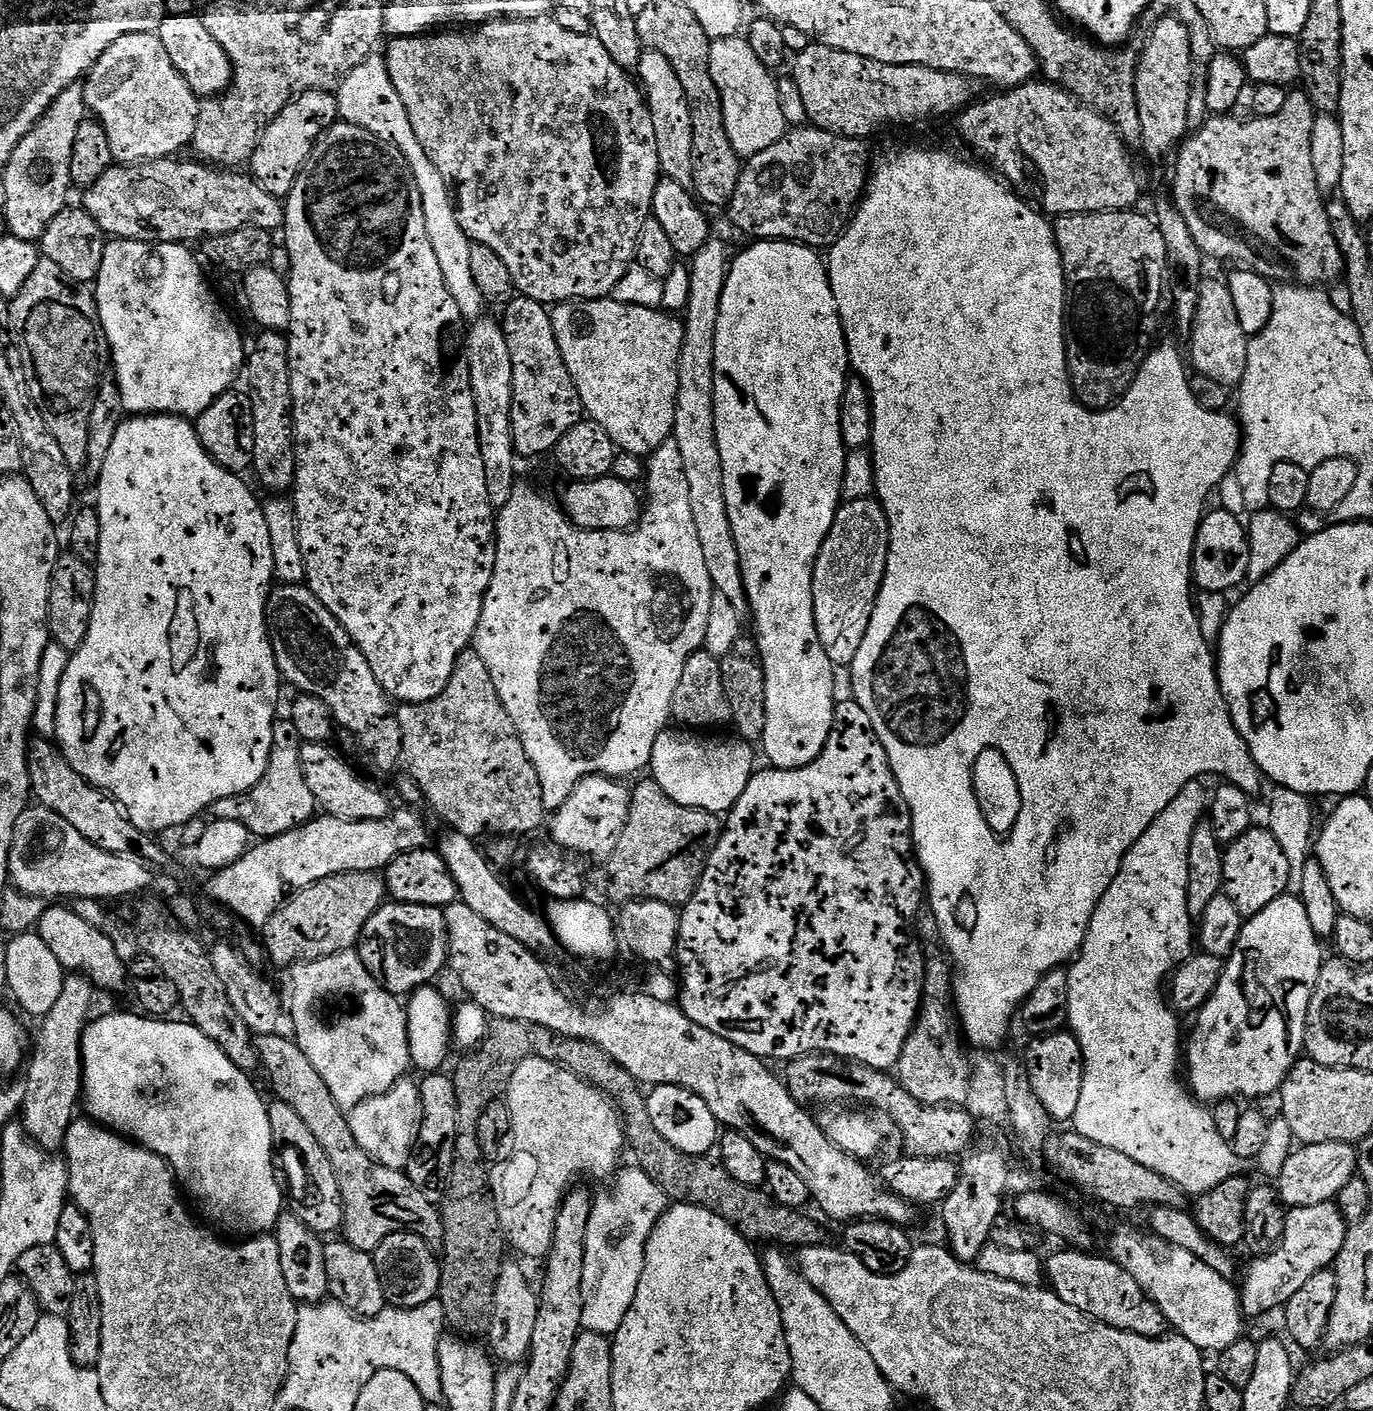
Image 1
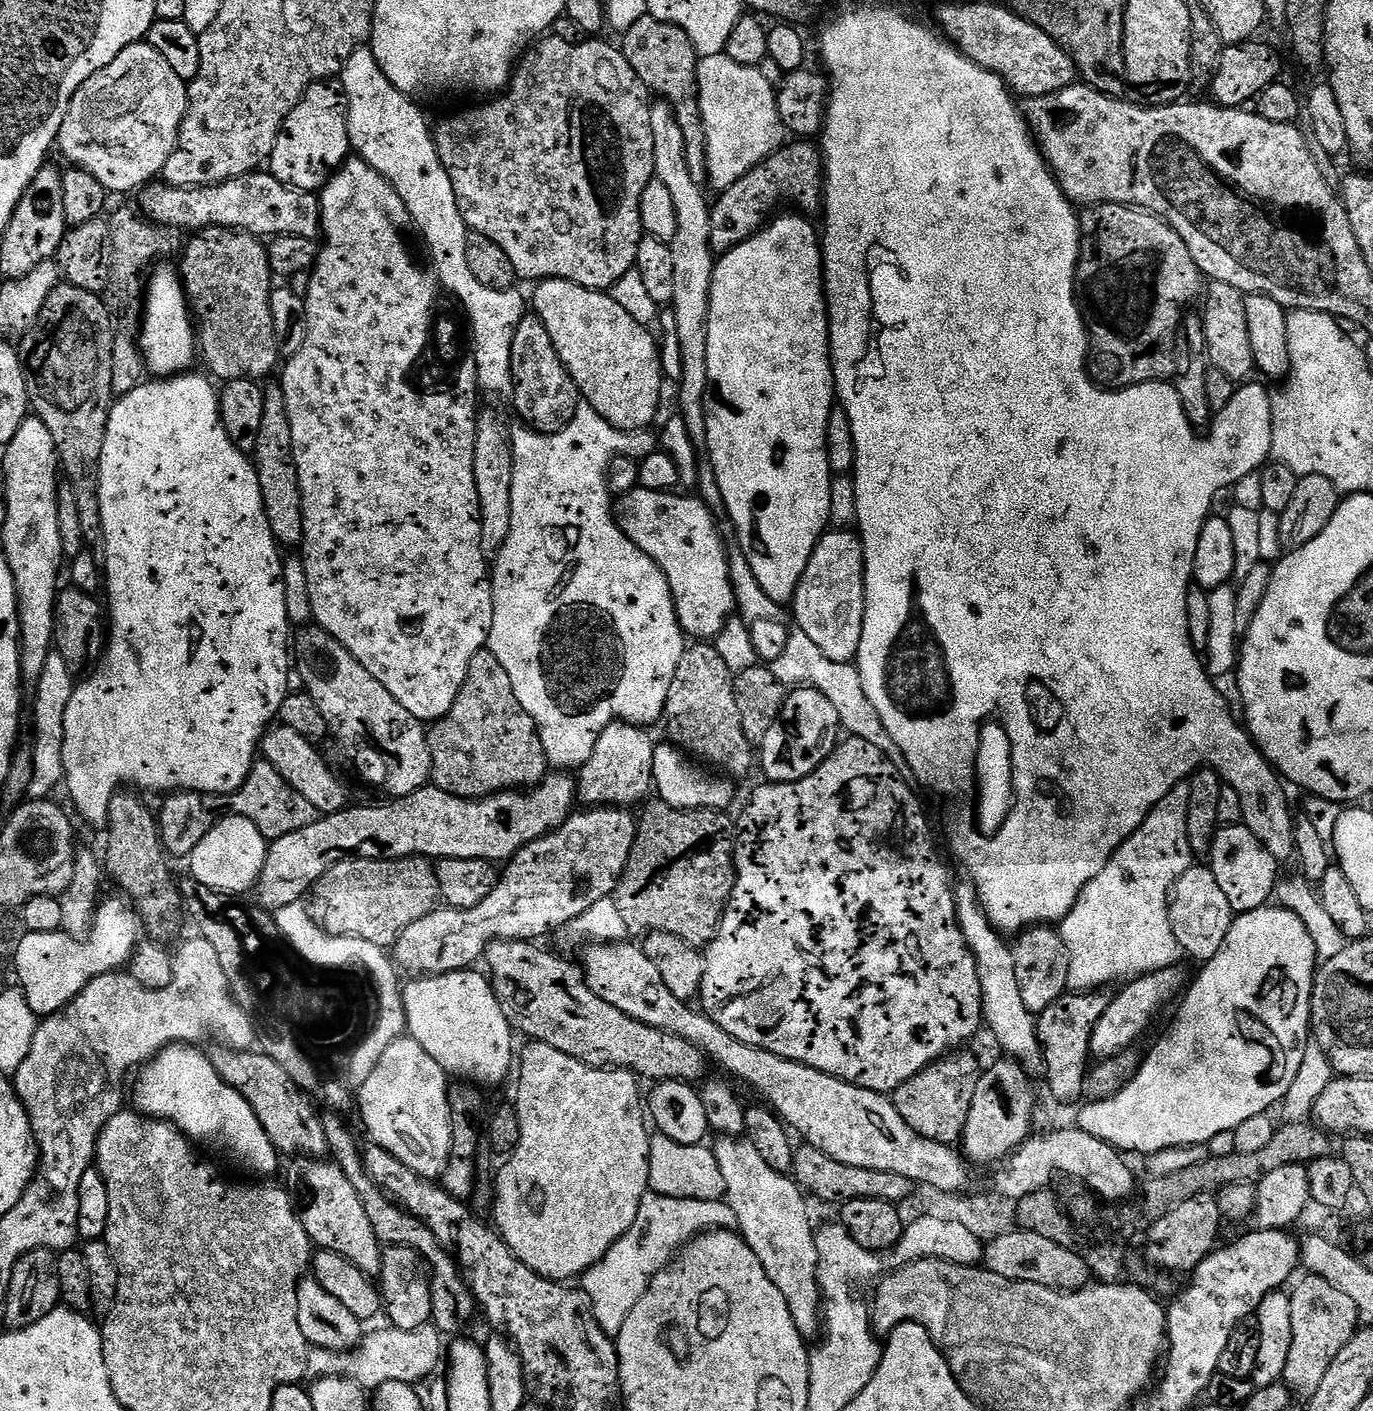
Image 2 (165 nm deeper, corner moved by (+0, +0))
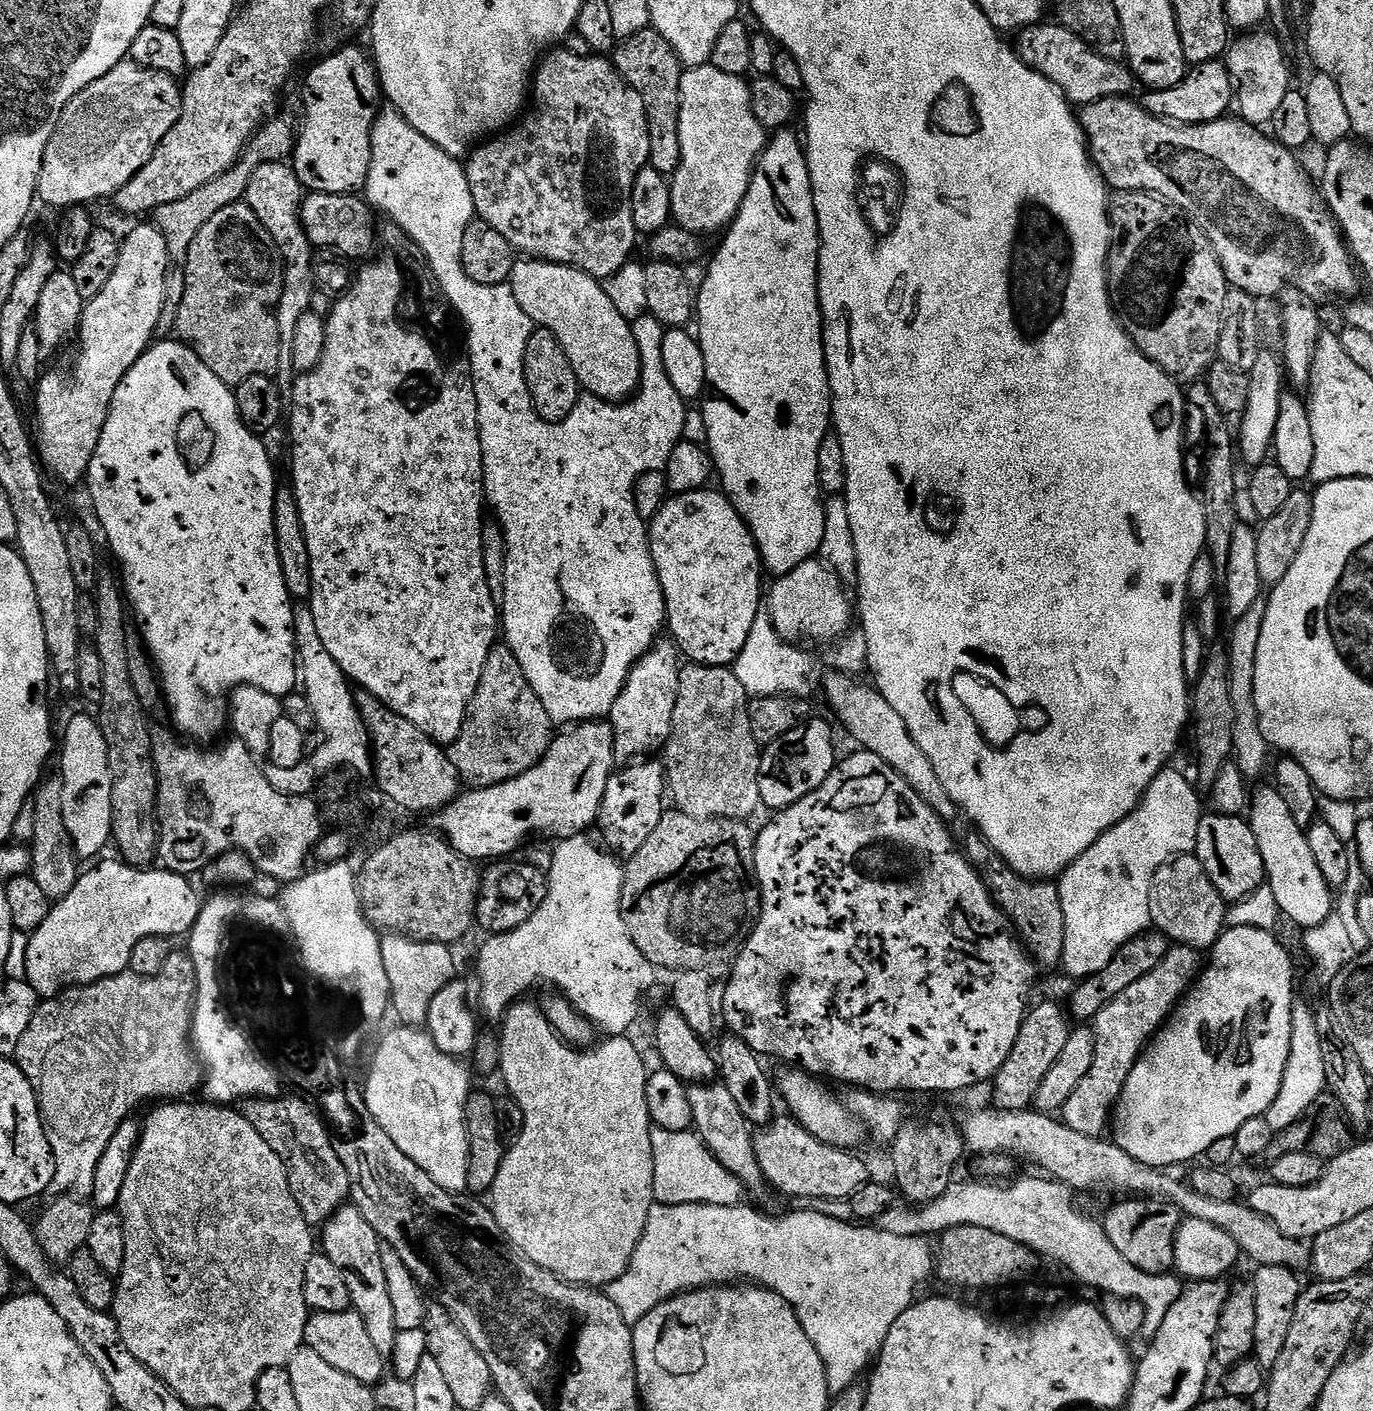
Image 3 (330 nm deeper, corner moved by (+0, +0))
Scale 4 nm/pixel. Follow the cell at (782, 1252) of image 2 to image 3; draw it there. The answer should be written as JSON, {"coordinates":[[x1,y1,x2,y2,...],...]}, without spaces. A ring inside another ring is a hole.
{"coordinates":[[696,1082,689,1087,688,1097,692,1128,701,1142,712,1151,714,1158,718,1158,718,1162,722,1162,722,1166,726,1166,726,1170,730,1170,734,1178,741,1180,745,1189,752,1190,759,1184,763,1185,765,1178,754,1154,753,1129,748,1120,742,1118,742,1110,738,1110,730,1090,726,1090,723,1082]]}

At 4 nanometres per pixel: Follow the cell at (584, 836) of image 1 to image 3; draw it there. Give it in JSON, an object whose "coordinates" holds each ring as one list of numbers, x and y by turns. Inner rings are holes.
{"coordinates":[[660,638,630,670,624,689,618,694,610,713,617,761,632,762,659,753,667,744,674,722,674,702,678,702,681,667,682,657,675,643,671,639]]}

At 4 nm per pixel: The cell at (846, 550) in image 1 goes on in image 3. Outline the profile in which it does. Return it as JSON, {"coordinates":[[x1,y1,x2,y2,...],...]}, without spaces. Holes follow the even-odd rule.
{"coordinates":[[819,559,802,562,802,566,779,577,775,583,772,593,766,596,766,611,771,614,781,640,796,642,801,636,804,640,817,640,820,644,831,645,839,641,847,633,844,631,854,624,853,597,851,600,844,593,844,581,838,579,835,572]]}

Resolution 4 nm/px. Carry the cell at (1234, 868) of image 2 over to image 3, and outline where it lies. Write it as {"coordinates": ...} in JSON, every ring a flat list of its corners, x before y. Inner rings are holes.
{"coordinates":[[1201,815,1198,826,1198,842,1195,856,1202,862,1214,890,1226,902,1244,900,1265,883,1262,850,1258,850,1258,838,1254,838,1251,823,1244,816]]}

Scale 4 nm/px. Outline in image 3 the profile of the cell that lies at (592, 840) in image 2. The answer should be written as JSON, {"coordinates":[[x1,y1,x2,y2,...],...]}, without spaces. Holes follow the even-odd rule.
{"coordinates":[[648,758,643,762,632,762,613,771,610,782,606,786,606,794,602,798,598,829,600,828,601,834,604,835,603,843,613,853,624,858,631,858,638,850,642,850,646,838,654,834,658,822,662,822,666,811,664,765,657,761,655,764,652,760,655,759]]}

